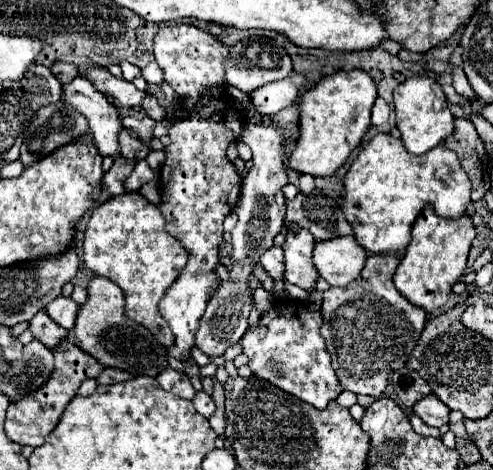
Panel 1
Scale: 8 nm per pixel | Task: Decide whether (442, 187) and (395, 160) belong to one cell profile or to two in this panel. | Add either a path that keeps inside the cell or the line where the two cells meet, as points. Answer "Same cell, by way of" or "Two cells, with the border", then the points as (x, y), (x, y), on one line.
Same cell, by way of (420, 183)

